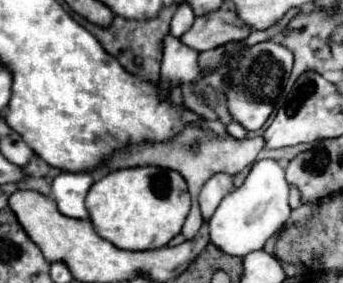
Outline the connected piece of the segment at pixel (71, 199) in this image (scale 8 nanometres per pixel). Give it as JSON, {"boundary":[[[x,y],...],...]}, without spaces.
{"boundary":[[[62,172],[54,178],[50,196],[64,216],[86,220],[88,210],[86,210],[84,200],[92,184],[94,184],[94,178],[86,172],[80,172],[80,174]]]}

